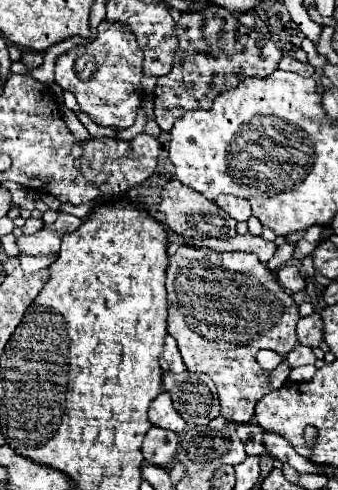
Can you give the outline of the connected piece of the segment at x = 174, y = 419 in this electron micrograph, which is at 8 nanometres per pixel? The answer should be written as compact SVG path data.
M161 392L149 406L149 418L155 426L165 428L165 430L173 430L175 434L185 430L185 420L181 418L181 414L173 408L171 396L167 392Z

